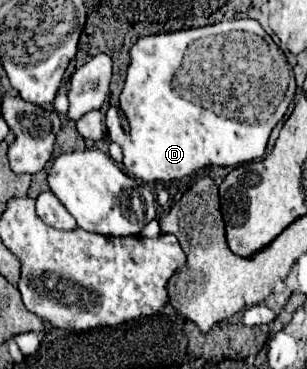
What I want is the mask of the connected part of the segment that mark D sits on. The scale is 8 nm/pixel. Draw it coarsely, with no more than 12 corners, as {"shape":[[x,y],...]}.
{"shape":[[257,20],[145,36],[119,108],[143,182],[265,154],[291,70]]}

